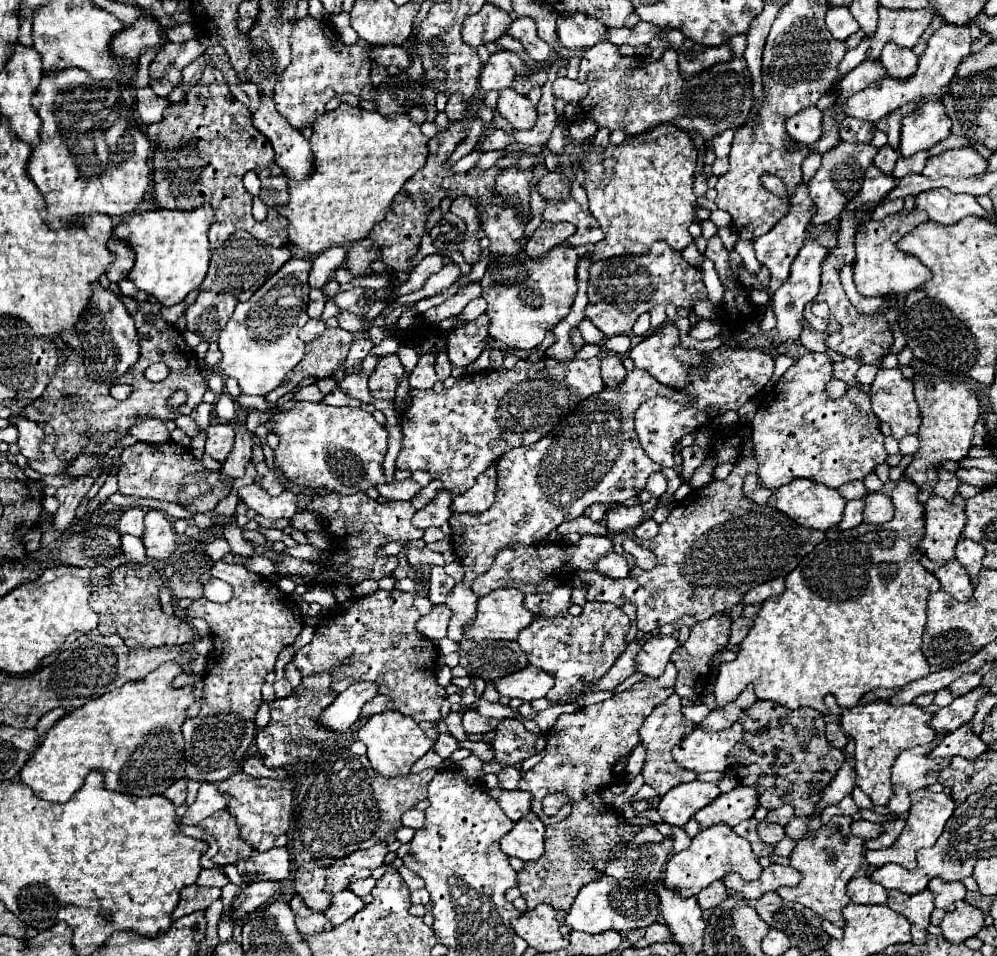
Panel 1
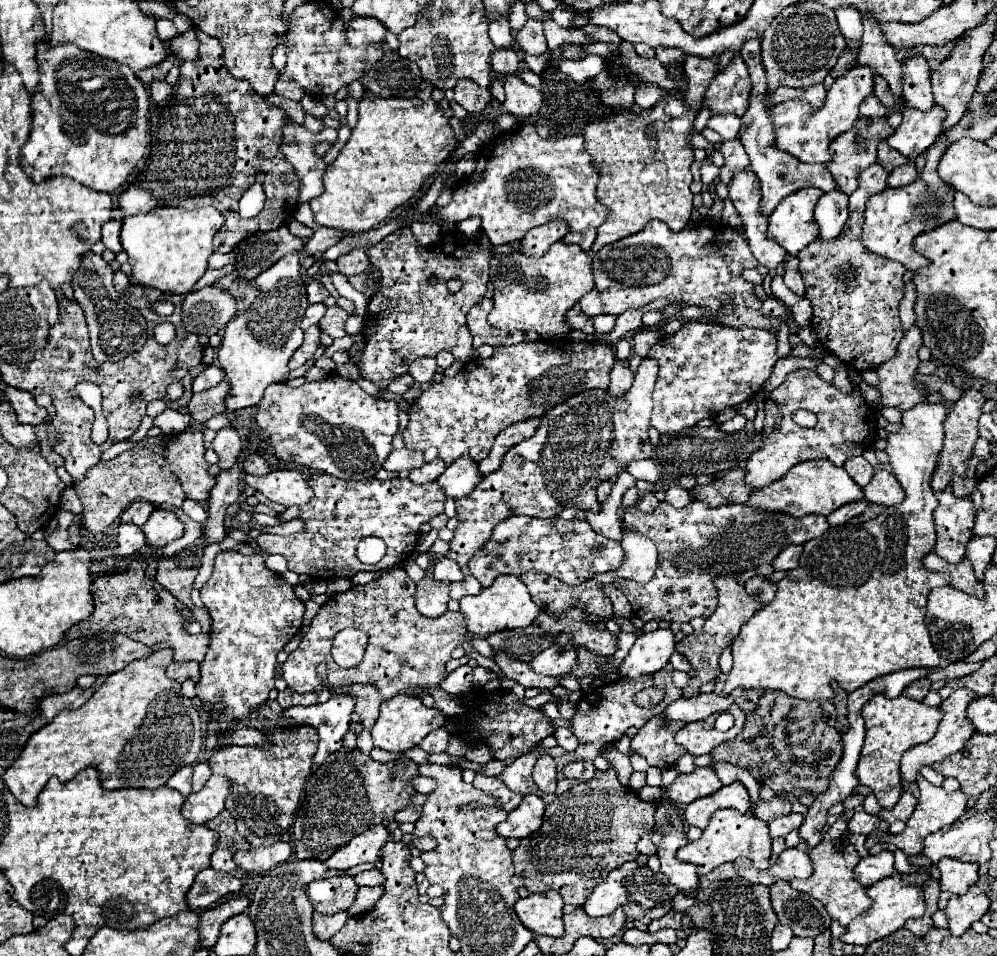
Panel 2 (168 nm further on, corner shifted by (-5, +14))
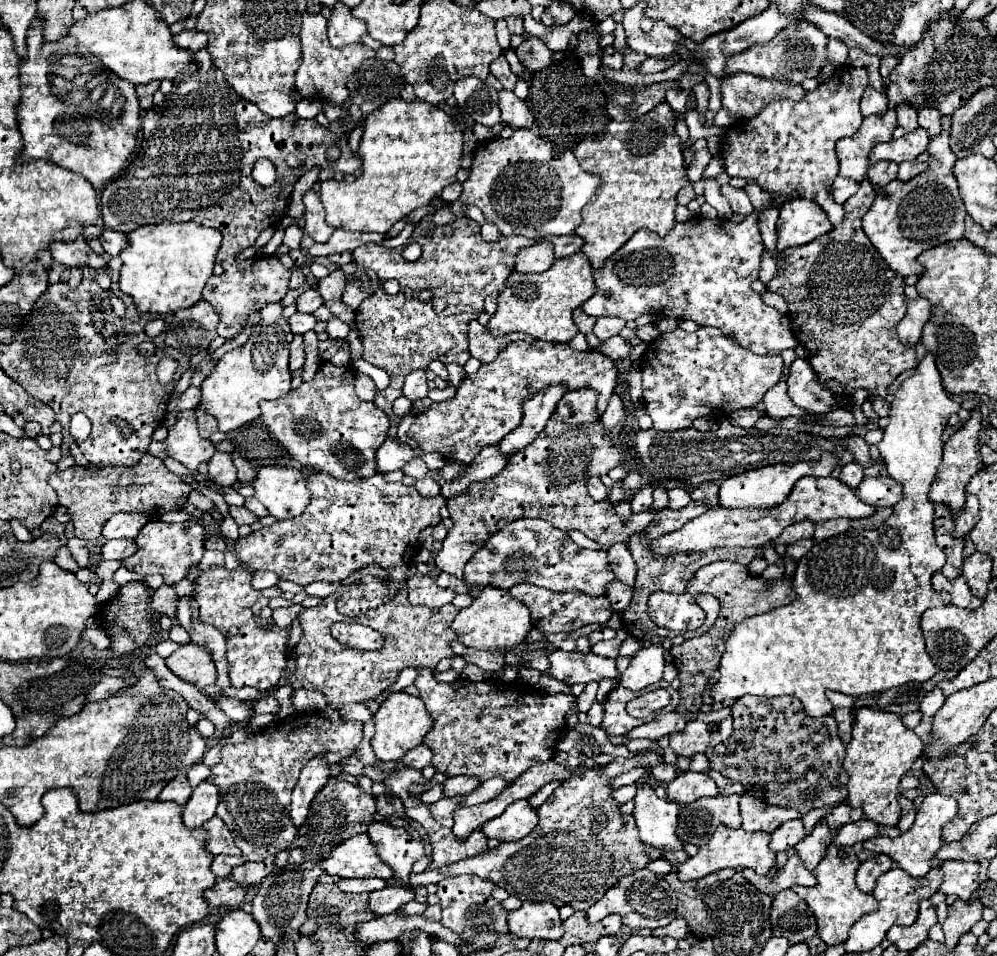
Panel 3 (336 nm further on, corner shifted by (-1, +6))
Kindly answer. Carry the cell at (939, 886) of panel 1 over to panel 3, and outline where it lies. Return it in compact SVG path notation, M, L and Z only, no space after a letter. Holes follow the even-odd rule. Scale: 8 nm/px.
M945 860L941 864L943 882L939 890L943 894L955 894L961 900L969 900L979 886L979 862Z

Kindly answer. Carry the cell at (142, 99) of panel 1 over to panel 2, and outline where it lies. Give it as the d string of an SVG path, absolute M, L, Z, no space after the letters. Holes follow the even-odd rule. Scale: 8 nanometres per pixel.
M165 80L163 82L153 82L151 86L149 86L149 92L151 92L151 98L159 104L159 102L163 102L163 100L167 100L169 96L171 96L171 84L167 84Z

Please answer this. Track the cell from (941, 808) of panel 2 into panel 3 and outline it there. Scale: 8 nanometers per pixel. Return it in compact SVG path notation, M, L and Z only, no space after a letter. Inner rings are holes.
M929 794L923 800L923 806L917 812L915 824L911 826L911 830L903 832L897 838L889 838L889 842L881 842L881 836L869 838L867 842L863 842L865 850L875 852L875 854L885 854L889 858L893 858L905 872L909 872L915 878L925 876L931 870L931 860L935 858L937 850L941 848L943 840L941 840L941 828L945 822L953 820L957 814L957 804L955 800L951 800L949 796L941 796L941 794Z

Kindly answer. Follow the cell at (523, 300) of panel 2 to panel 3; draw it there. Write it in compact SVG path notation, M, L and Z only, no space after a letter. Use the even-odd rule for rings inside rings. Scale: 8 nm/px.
M583 252L571 254L567 258L557 258L553 266L543 274L519 274L513 272L507 278L505 290L499 294L497 312L489 320L489 332L495 336L509 332L525 332L537 340L547 342L569 342L579 332L571 314L581 306L593 292L593 268Z

